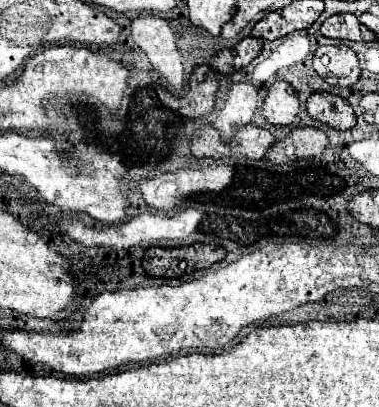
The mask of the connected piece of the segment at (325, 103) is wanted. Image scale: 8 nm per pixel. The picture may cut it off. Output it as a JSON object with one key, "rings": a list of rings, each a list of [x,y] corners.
{"rings":[[[316,92],[308,98],[306,110],[312,118],[338,128],[338,130],[350,130],[356,126],[356,114],[346,98],[334,96],[328,92]]]}

